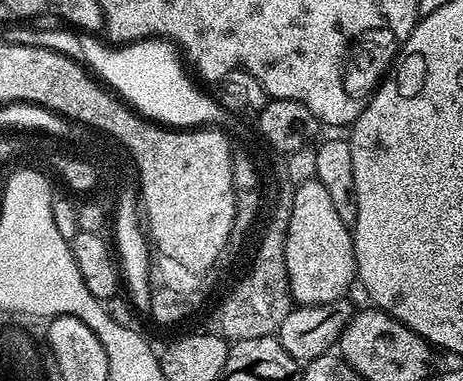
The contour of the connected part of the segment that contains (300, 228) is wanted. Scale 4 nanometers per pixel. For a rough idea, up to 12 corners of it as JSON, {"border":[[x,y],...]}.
{"border":[[324,189],[296,192],[285,243],[299,307],[348,296],[355,238]]}

